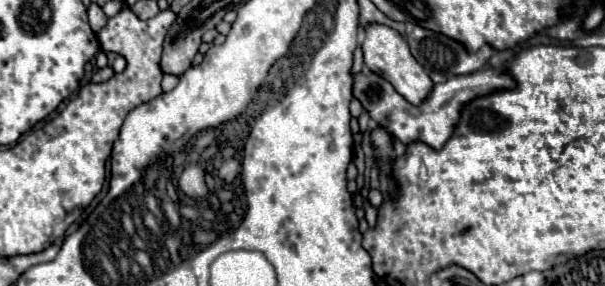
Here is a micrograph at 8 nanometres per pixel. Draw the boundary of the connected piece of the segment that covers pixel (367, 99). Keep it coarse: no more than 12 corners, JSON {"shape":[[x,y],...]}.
{"shape":[[507,69],[433,87],[419,107],[383,77],[357,73],[353,95],[403,145],[441,149],[477,97],[515,89]]}

